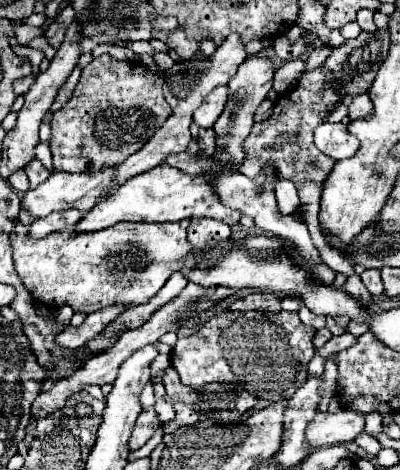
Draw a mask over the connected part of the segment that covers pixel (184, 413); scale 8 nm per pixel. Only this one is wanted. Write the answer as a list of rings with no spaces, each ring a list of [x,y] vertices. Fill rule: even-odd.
[[[178,402],[176,406],[178,406],[178,416],[176,416],[172,422],[164,424],[164,434],[172,434],[172,432],[178,430],[180,426],[192,426],[192,424],[198,422],[198,414],[196,414],[196,412],[192,412],[190,408],[182,406],[182,402]]]

